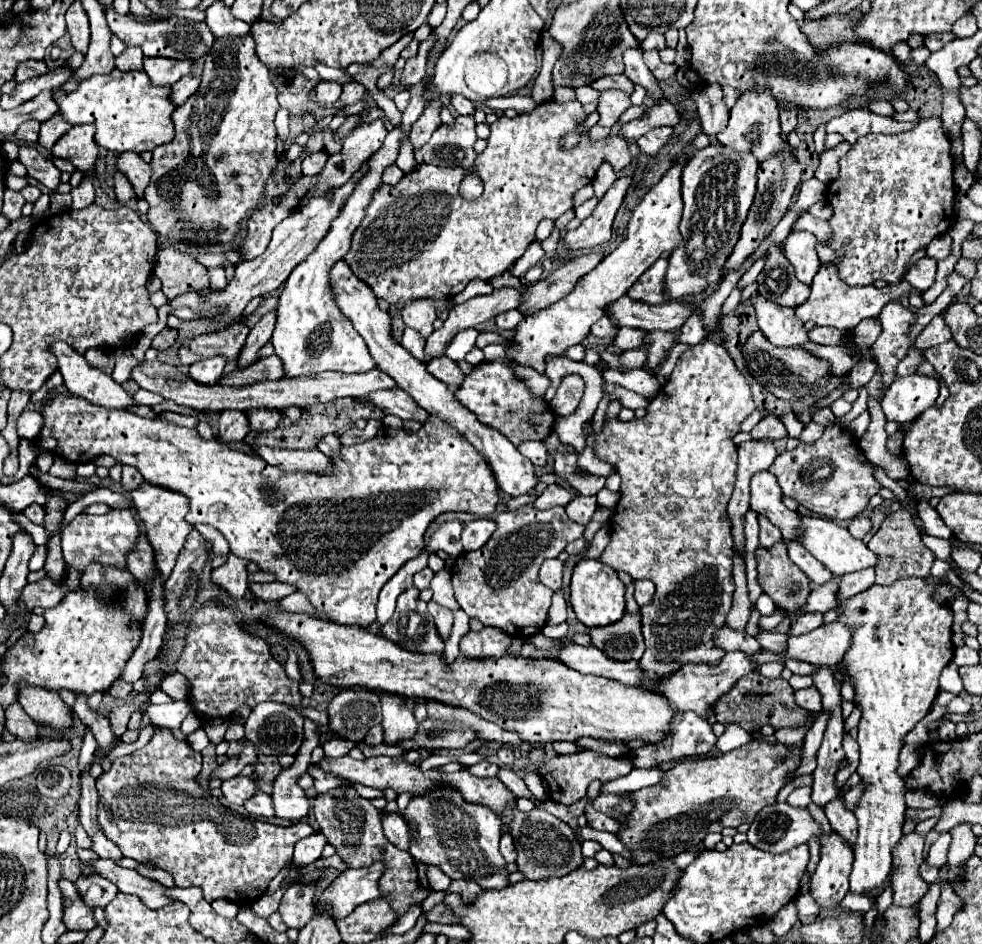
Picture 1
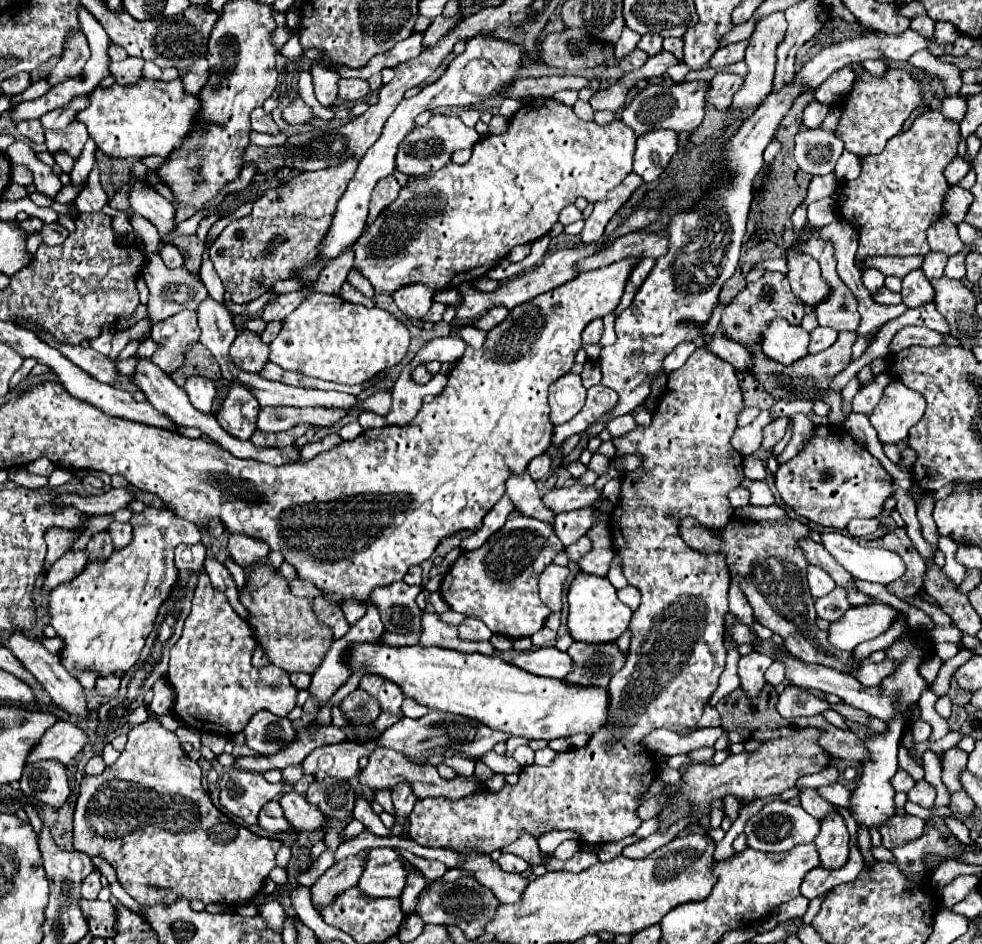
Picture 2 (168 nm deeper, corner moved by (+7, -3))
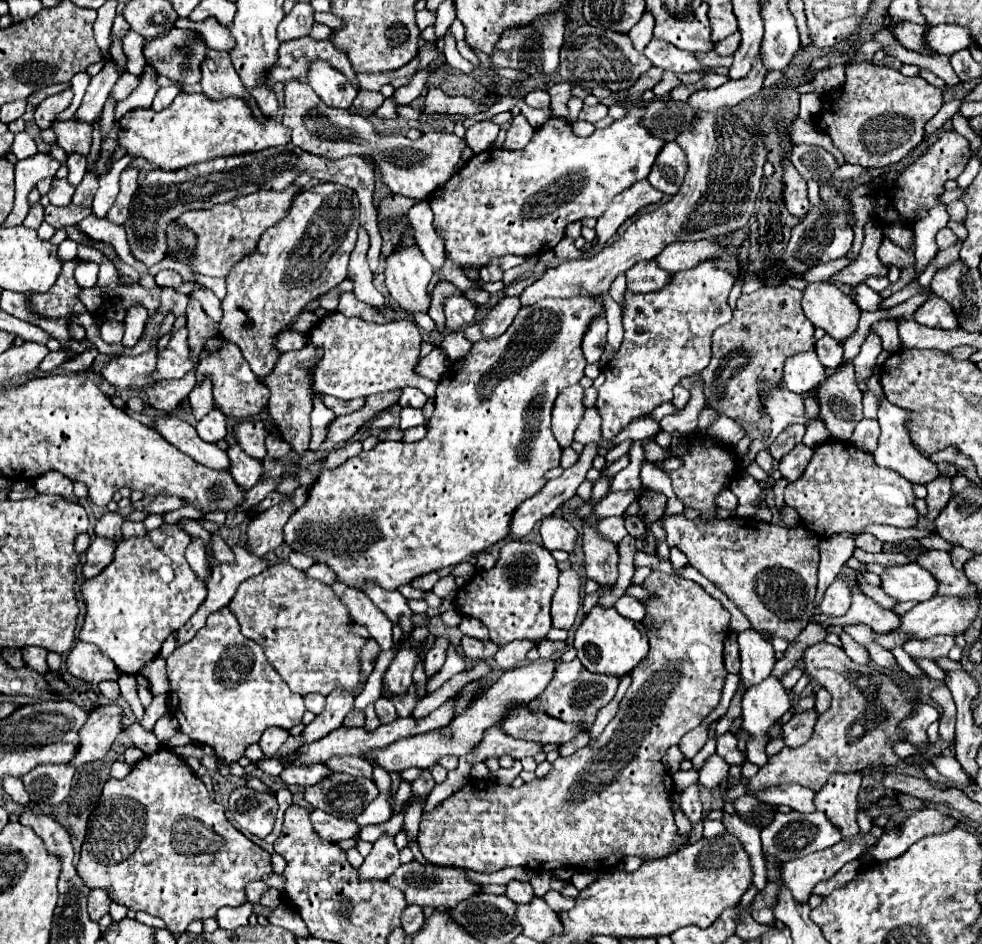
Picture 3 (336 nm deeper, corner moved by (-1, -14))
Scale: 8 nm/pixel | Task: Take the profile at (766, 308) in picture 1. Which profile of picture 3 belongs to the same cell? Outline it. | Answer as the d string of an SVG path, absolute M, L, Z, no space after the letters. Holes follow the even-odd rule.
M814 350L798 352L784 362L784 386L796 394L808 394L826 378L826 368L820 364Z

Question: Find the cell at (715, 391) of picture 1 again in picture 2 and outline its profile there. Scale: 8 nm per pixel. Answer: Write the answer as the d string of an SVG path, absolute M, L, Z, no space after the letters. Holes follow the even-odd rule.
M698 347L682 369L670 373L666 393L658 401L652 425L638 425L628 435L612 439L618 449L618 457L638 453L644 461L640 469L624 473L622 499L614 507L610 519L616 555L624 561L624 577L642 593L642 603L630 621L632 641L626 663L608 685L608 725L604 725L600 733L594 733L586 747L558 753L546 767L524 767L518 783L504 785L498 793L478 791L454 801L446 797L418 799L410 813L408 831L416 843L458 853L480 849L482 853L492 853L514 843L522 833L530 833L534 839L540 839L550 831L574 831L582 845L600 845L634 835L642 825L642 819L636 813L640 797L650 789L650 783L660 771L656 757L642 747L642 739L654 729L692 731L704 711L704 703L708 703L710 695L716 691L718 677L724 671L724 615L728 613L730 573L724 565L724 555L702 555L692 551L680 539L678 523L682 517L694 517L702 525L720 531L732 517L734 509L726 495L730 489L740 485L744 473L742 455L730 445L730 437L736 431L736 417L742 407L742 391L732 365L712 355L708 349Z

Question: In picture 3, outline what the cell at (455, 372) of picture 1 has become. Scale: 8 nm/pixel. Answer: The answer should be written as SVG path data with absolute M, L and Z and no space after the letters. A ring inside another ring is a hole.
M402 388L402 396L400 396L400 406L414 406L414 408L422 408L426 404L426 394L418 388Z

